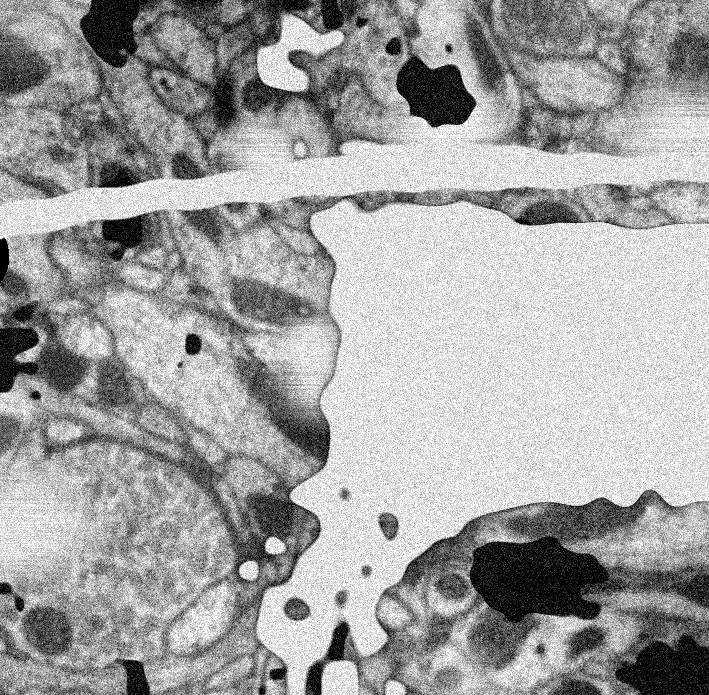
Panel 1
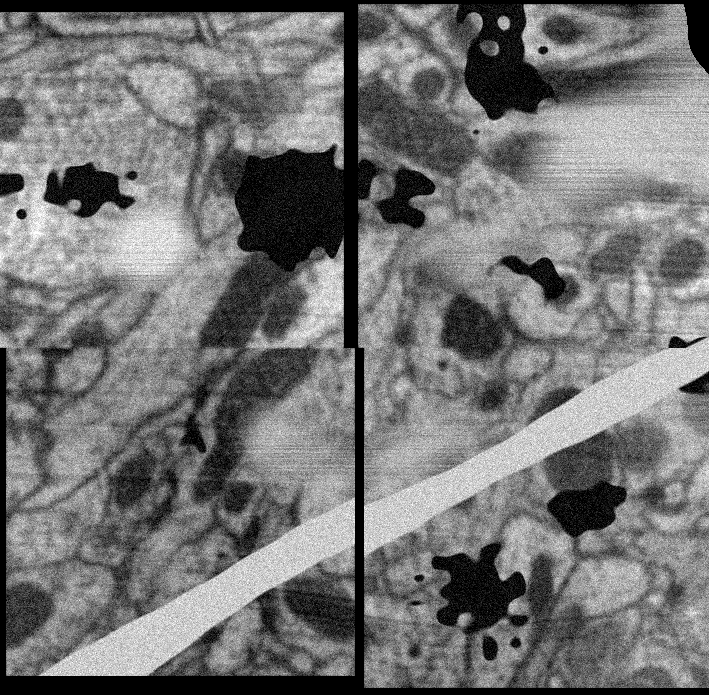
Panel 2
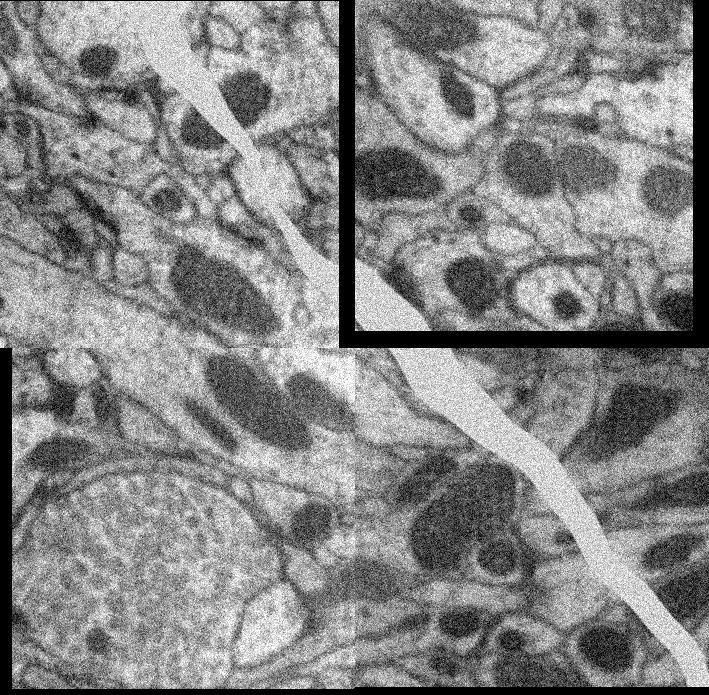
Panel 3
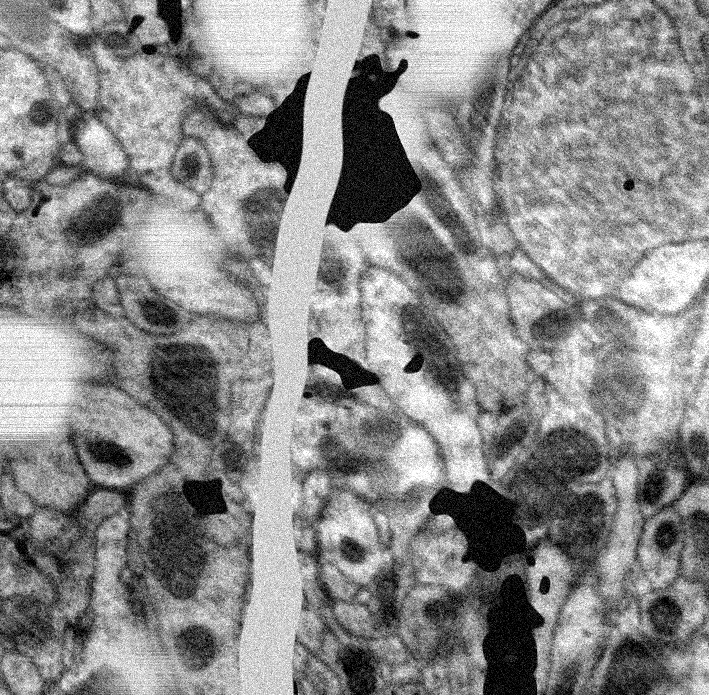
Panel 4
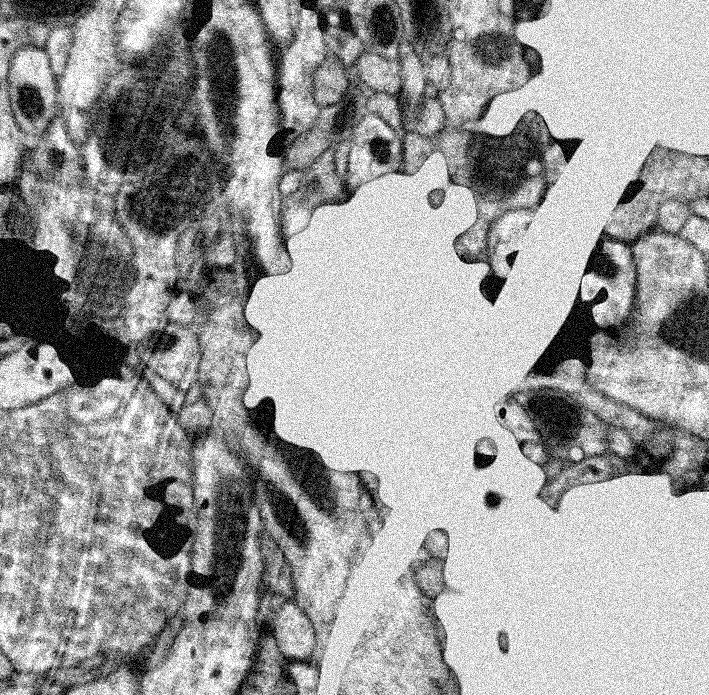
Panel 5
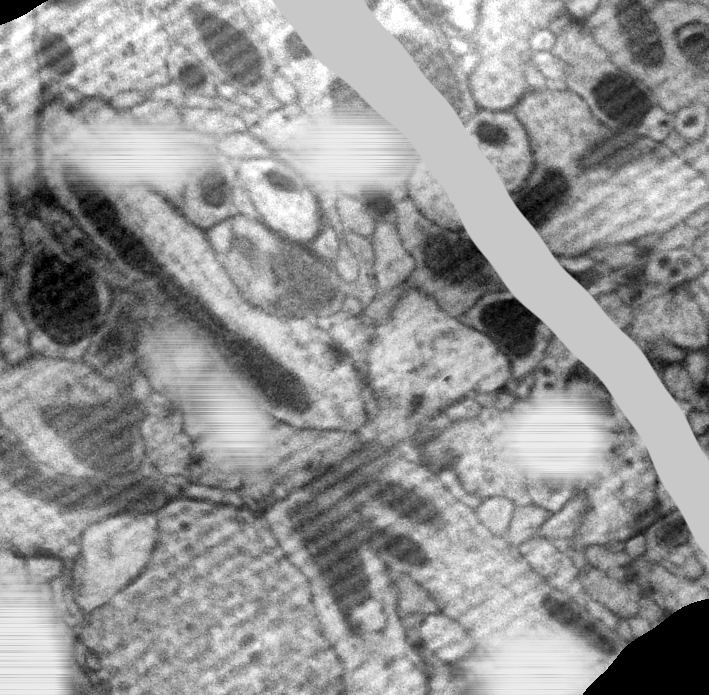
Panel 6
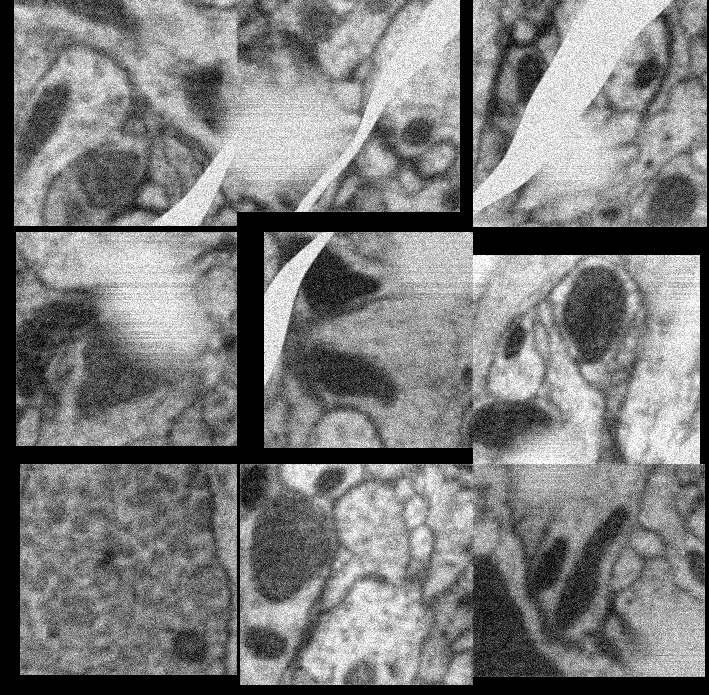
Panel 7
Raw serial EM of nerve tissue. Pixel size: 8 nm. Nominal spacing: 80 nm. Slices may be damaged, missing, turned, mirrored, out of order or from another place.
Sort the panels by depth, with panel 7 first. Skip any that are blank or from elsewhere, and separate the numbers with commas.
7, 6, 5, 4, 3, 2, 1

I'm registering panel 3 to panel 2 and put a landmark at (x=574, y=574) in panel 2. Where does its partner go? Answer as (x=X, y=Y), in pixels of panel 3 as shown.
(x=482, y=71)

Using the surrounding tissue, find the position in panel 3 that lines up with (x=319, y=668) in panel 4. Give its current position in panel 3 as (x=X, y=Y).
(x=675, y=270)

